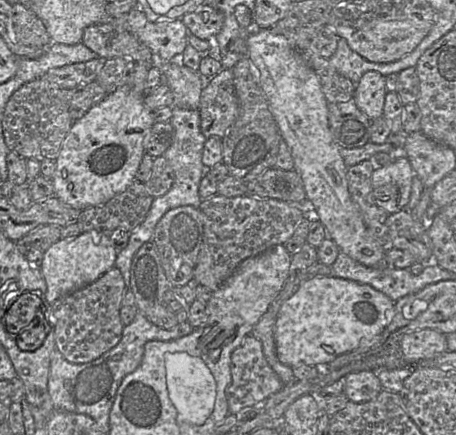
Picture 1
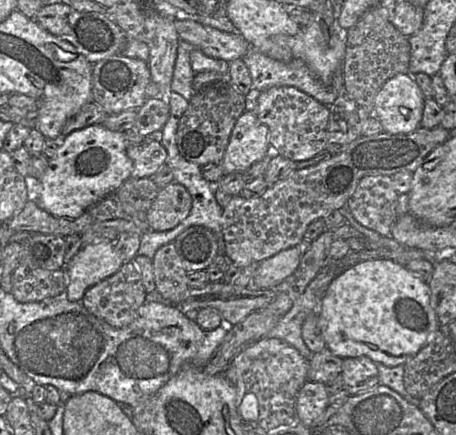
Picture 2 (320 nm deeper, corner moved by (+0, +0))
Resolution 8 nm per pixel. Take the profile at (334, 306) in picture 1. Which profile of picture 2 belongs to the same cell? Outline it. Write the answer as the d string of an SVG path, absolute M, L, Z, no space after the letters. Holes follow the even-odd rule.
M388 259L362 261L340 272L327 287L321 301L321 331L326 347L336 356L367 356L388 367L404 364L426 343L429 335L440 328L430 307L429 286L405 266Z

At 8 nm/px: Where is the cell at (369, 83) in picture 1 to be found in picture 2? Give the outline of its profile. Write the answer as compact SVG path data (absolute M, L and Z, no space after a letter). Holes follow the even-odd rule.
M396 74L376 94L373 114L384 132L407 134L421 127L425 97L413 76Z

